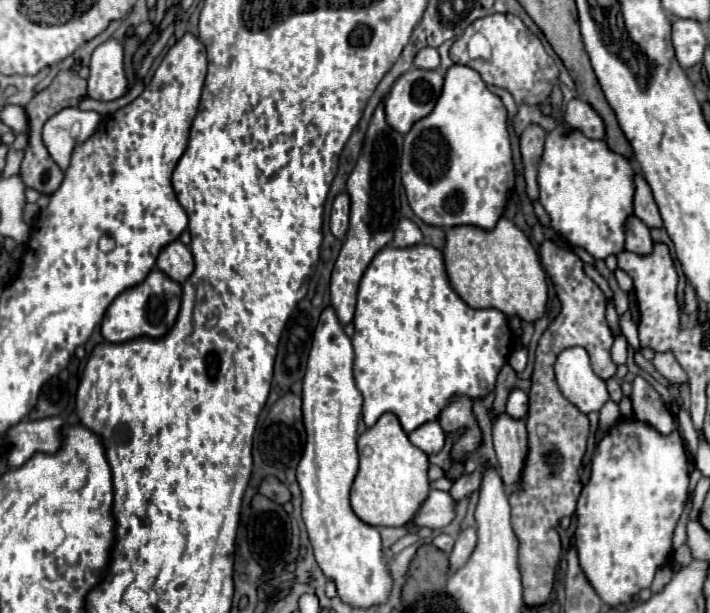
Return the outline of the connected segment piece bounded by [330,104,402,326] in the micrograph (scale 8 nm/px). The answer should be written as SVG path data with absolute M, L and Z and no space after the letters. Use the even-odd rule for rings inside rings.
M378 104L370 126L366 130L362 154L346 180L346 192L350 196L350 228L338 260L332 270L330 298L340 322L346 326L356 310L358 284L368 268L370 260L378 250L392 242L396 224L400 222L400 156L402 156L402 134L392 130L384 120L384 106Z

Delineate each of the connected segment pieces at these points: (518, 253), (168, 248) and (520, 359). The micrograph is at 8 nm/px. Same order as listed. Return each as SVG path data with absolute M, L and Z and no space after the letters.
M500 218L496 228L484 232L482 228L472 226L460 226L450 228L446 232L446 274L456 290L456 294L472 308L496 308L504 312L506 316L518 316L522 320L534 322L540 316L544 316L546 300L548 300L548 286L546 276L540 268L538 256L530 240L522 234L522 230L508 218Z
M174 240L162 248L162 252L158 254L156 266L172 280L182 284L194 272L192 252L180 240Z
M518 348L518 350L512 352L510 358L508 358L510 366L512 366L516 372L522 372L522 370L524 370L526 360L528 360L528 350L526 350L526 348Z

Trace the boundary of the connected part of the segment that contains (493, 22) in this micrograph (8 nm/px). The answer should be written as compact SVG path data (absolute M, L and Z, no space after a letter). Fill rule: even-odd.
M492 14L492 16L474 20L466 28L466 32L452 44L450 58L456 64L464 64L464 66L470 66L476 72L480 72L480 76L484 78L486 84L508 90L518 104L544 102L546 96L550 94L552 86L558 80L558 68L556 68L554 60L546 54L542 42L532 32L528 32L528 28L524 26L524 22L518 16L512 16L512 14ZM476 32L480 32L488 38L488 42L492 46L490 60L470 60L466 44L472 38L472 34L476 34Z

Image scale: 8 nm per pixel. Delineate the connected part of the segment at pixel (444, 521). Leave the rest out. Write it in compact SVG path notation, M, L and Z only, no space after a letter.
M430 490L428 498L420 506L420 510L412 518L412 522L406 524L406 528L418 526L418 528L440 530L440 528L444 528L444 526L448 526L452 522L454 508L456 508L456 502L452 500L452 496L448 492Z

